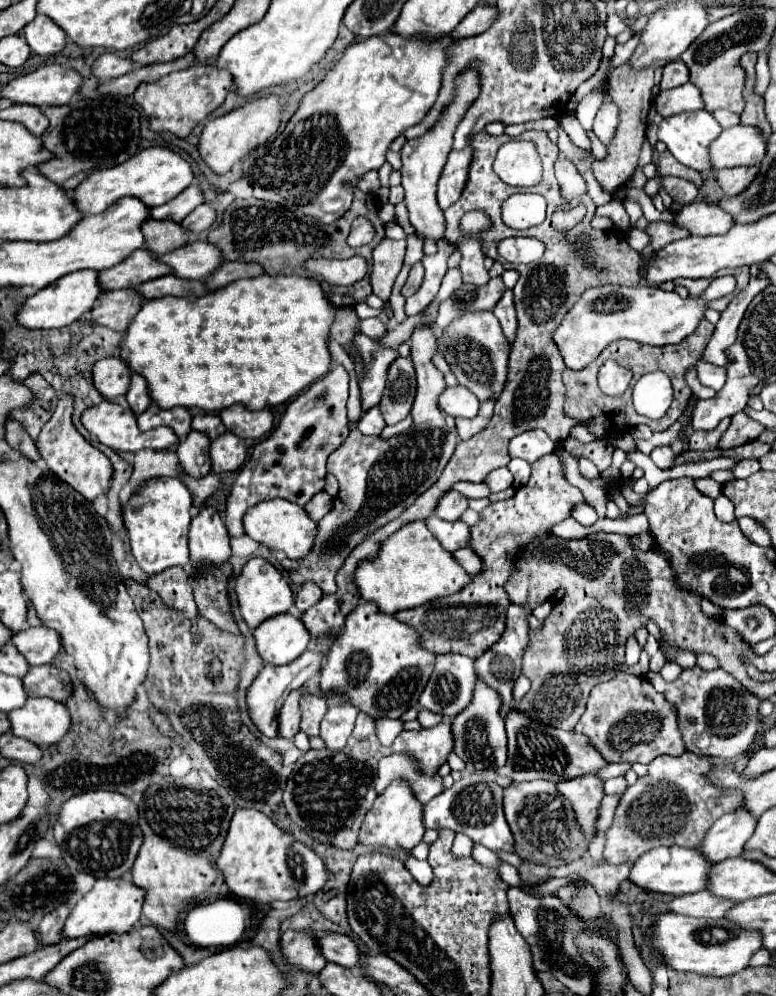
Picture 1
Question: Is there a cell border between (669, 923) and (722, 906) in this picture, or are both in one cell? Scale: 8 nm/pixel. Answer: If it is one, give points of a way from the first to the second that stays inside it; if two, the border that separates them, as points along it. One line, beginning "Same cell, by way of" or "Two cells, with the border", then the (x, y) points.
Two cells, with the border (668, 912), (681, 915), (688, 915), (692, 918), (726, 918)

